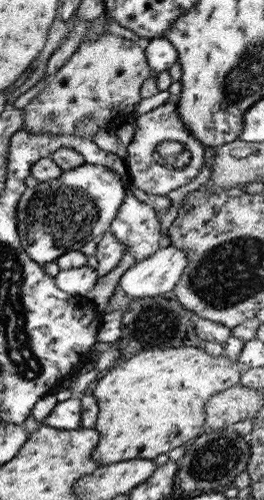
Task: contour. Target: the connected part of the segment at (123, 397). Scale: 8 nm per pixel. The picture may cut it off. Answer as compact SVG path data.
M192 343L171 349L143 351L128 360L123 359L101 373L89 389L91 395L98 401L100 411L94 428L101 434L91 458L97 460L99 465L137 458L153 460L161 453L168 453L179 445L187 446L205 430L204 406L208 399L238 384L242 370L239 361L231 361L224 355L219 357L209 355L203 347L199 348L199 345Z

